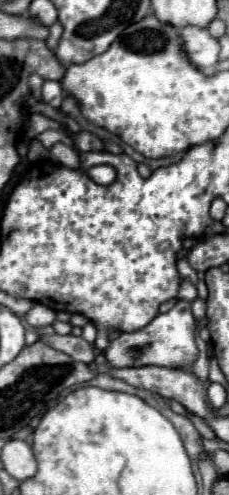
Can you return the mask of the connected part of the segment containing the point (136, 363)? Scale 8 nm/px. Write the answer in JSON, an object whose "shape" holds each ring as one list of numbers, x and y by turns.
{"shape":[[177,301,173,309,169,309,167,313,159,313,147,327,133,333,121,333,109,343,109,347,105,349,105,357,109,359,111,367,191,367,197,357,195,319,191,313,191,303]]}

